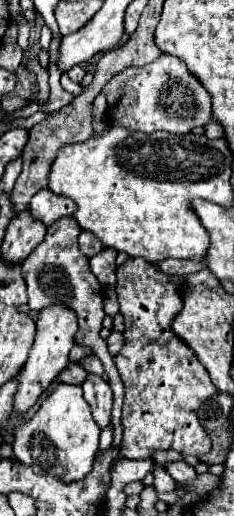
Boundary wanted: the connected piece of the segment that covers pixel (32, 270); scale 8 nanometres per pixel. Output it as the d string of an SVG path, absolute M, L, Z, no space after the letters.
M72 216L60 218L48 228L46 238L34 248L34 252L26 258L26 262L22 262L22 274L24 274L26 286L28 286L28 306L38 312L50 304L64 304L78 314L76 342L84 344L84 346L92 346L92 350L96 350L94 356L98 356L100 362L104 364L104 372L106 372L108 382L114 390L114 408L112 408L114 442L112 444L120 444L120 440L122 440L120 408L124 404L124 386L122 386L120 374L114 366L114 358L108 352L106 340L102 340L98 334L102 328L102 318L106 316L104 308L102 308L104 290L102 290L100 282L96 280L96 276L92 274L88 258L78 248L78 234L80 234L80 226Z

